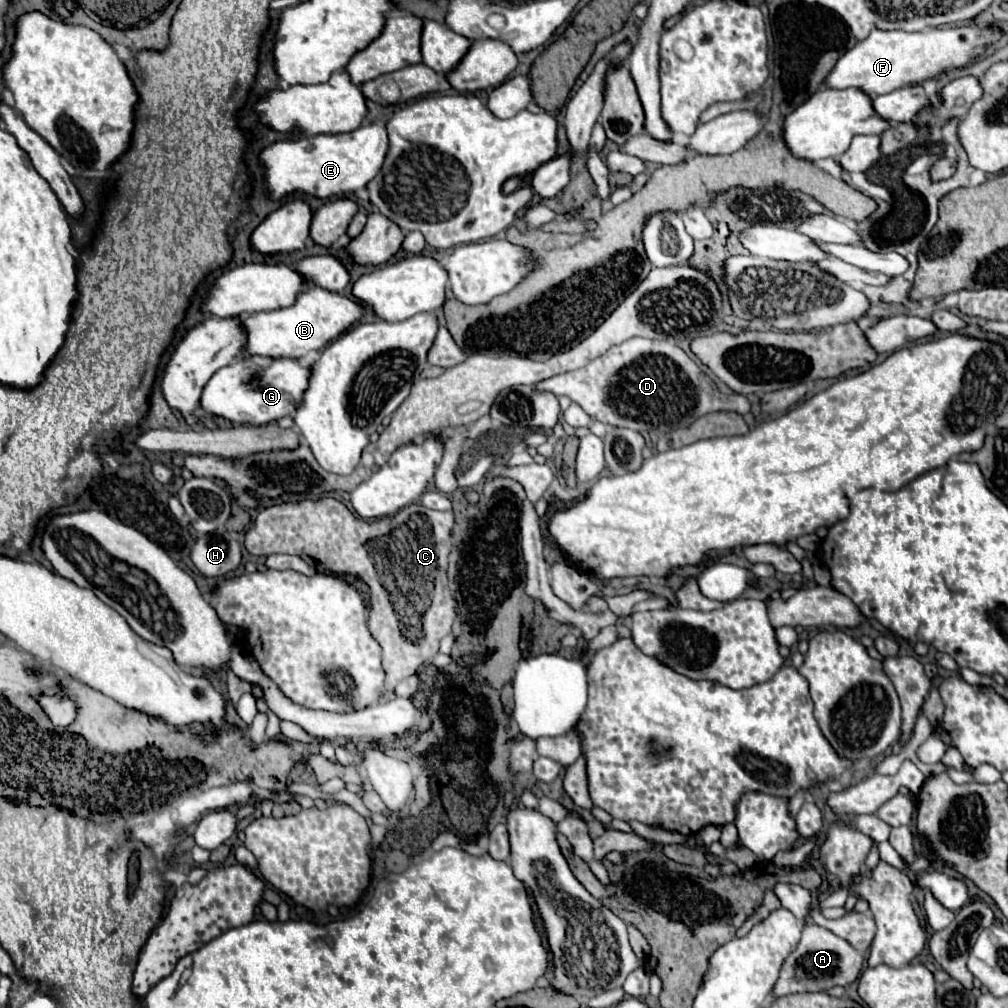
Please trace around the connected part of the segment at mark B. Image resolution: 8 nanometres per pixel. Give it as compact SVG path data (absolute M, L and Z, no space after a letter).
M311 285L305 289L293 307L285 307L281 311L267 311L245 317L243 323L249 331L247 351L249 355L265 355L265 357L305 357L311 351L323 351L333 339L337 339L343 331L347 331L353 323L357 323L365 315L365 305L353 297L345 297L333 291L327 291L319 285Z

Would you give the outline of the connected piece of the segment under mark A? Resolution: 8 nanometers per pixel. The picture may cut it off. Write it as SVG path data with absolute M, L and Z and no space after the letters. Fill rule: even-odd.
M805 923L801 939L797 947L791 951L791 955L785 959L779 979L773 987L775 997L791 995L791 993L807 993L807 991L827 991L831 987L847 987L851 985L863 967L863 955L845 939L833 935L829 929L815 925L815 923Z

